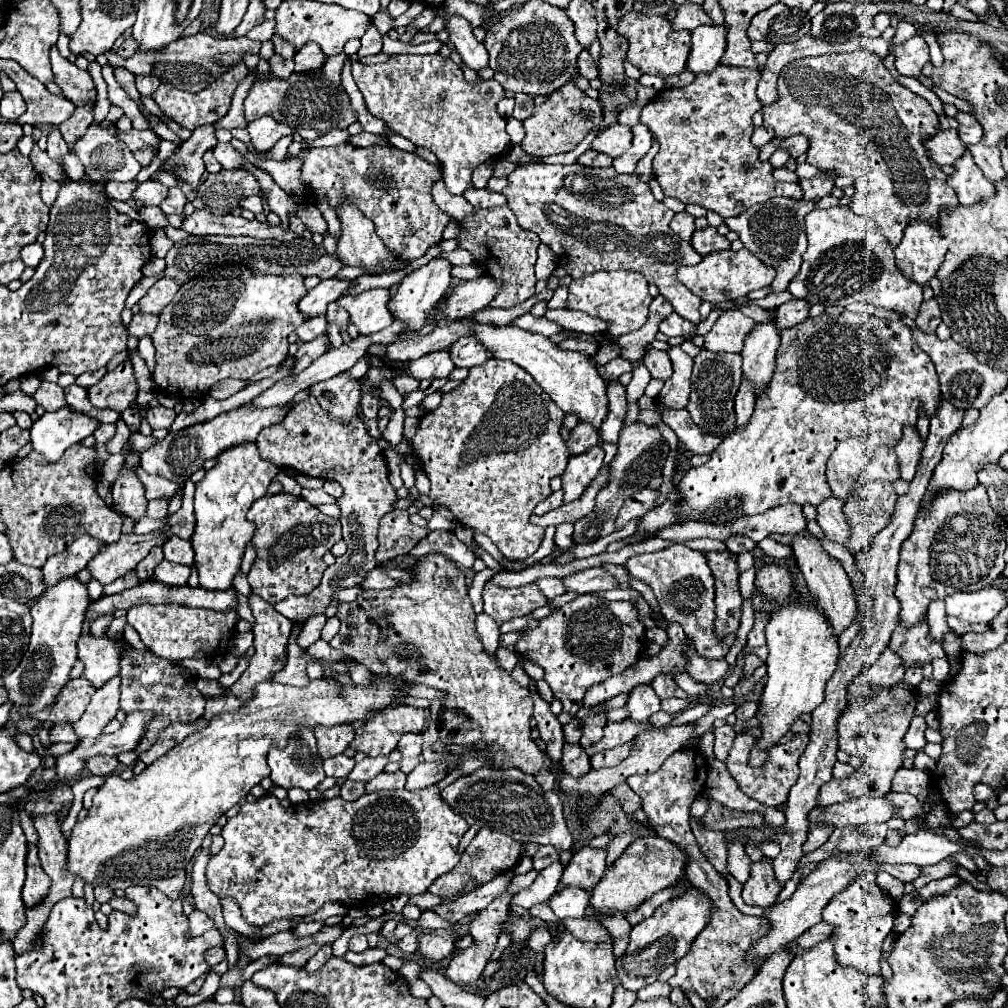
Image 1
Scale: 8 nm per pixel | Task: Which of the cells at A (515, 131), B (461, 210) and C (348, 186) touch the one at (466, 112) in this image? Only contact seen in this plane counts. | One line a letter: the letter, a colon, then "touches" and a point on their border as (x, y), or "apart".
A: touches (507, 132)
B: touches (448, 190)
C: touches (441, 171)

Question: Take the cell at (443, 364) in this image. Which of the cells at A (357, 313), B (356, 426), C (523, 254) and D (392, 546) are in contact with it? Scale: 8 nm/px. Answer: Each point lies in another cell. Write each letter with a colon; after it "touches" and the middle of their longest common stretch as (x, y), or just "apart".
A: apart
B: apart
C: apart
D: apart

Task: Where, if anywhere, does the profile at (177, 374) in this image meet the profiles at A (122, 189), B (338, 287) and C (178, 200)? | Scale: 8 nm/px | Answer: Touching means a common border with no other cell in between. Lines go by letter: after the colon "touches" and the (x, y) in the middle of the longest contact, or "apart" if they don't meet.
A: apart
B: touches (298, 308)
C: apart

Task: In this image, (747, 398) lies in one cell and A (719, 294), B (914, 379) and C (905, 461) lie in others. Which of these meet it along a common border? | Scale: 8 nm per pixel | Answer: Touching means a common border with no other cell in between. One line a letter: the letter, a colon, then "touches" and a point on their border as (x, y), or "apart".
A: apart
B: touches (749, 419)
C: apart

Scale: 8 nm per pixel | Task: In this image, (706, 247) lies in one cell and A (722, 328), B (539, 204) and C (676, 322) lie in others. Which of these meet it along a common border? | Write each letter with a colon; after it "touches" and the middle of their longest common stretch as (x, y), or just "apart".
A: apart
B: touches (695, 249)
C: apart

